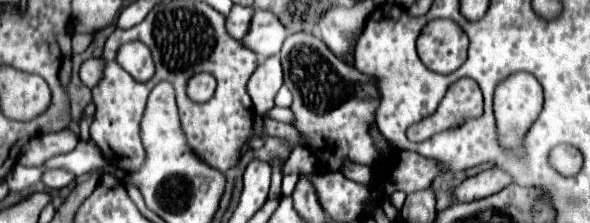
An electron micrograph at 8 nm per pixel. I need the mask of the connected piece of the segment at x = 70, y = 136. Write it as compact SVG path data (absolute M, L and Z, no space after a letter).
M70 129L54 131L54 133L40 133L22 147L18 163L26 167L38 167L54 155L70 153L78 145L78 141L80 141L78 135Z

